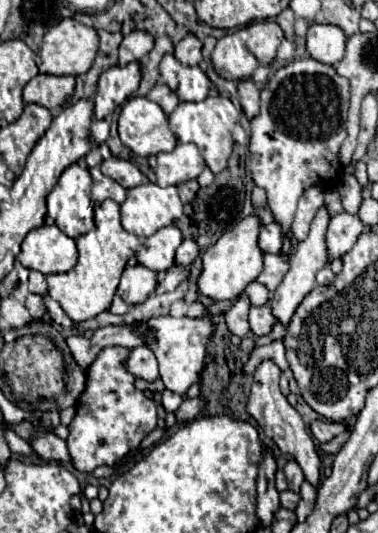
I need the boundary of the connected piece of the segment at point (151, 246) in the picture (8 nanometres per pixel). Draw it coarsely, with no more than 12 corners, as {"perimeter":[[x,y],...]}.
{"perimeter":[[174,224],[160,228],[136,254],[140,264],[166,272],[182,242]]}

